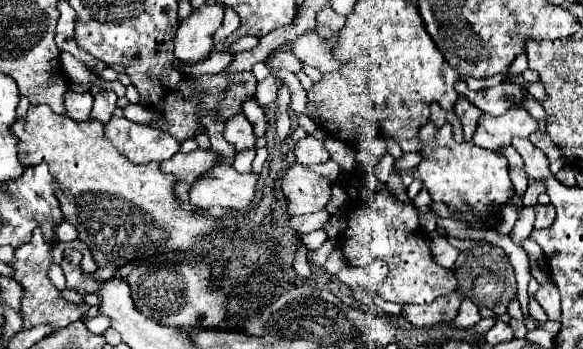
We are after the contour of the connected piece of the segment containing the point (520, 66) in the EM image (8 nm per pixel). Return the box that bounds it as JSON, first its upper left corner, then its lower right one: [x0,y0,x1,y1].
[503,52,528,83]

